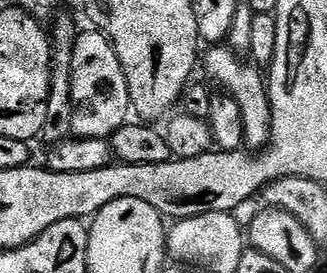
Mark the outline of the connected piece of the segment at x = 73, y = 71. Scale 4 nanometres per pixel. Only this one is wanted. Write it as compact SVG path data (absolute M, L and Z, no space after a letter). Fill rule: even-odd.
M82 30L74 41L68 56L68 93L70 95L70 129L79 139L108 140L127 123L125 114L130 114L129 90L119 57L104 31Z

